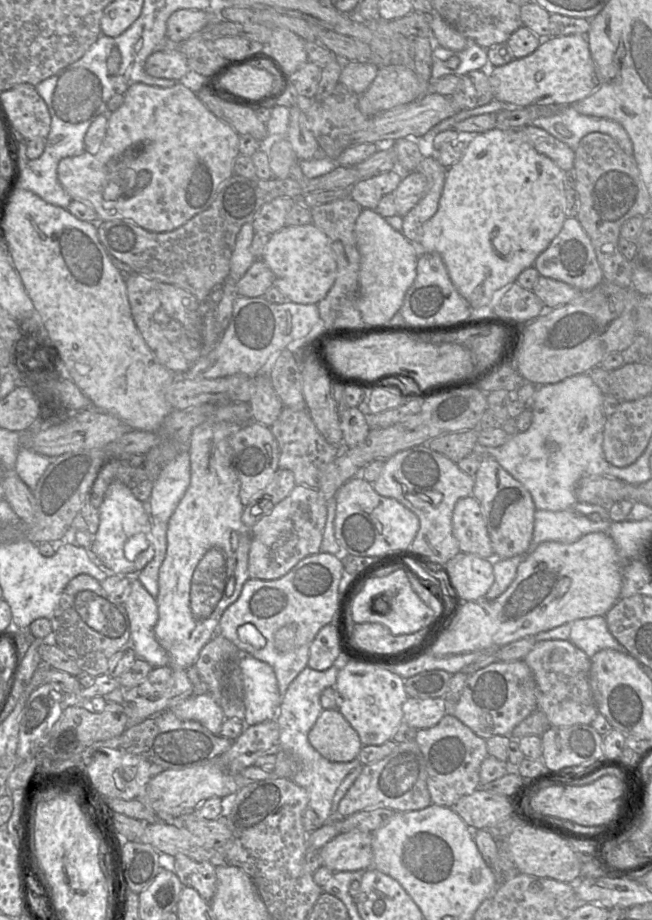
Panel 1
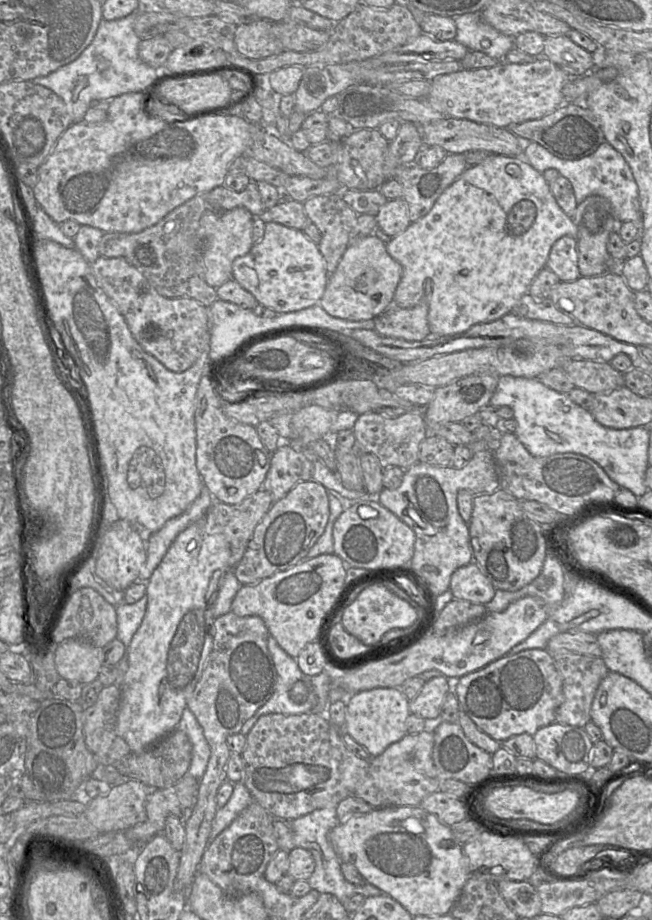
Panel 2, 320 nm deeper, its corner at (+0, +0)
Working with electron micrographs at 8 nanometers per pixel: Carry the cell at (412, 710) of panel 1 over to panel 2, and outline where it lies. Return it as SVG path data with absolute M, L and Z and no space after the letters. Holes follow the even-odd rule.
M442 675L425 682L418 695L409 703L410 714L428 721L439 721L445 696L454 690L454 679L459 678L447 678Z

